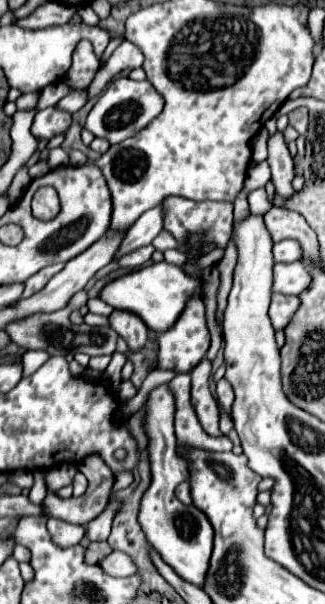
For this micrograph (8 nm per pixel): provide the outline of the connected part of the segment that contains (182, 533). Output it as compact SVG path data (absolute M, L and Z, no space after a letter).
M167 384L155 388L147 400L147 434L149 434L149 460L153 482L149 490L143 494L141 510L139 510L139 524L147 534L151 546L163 556L163 560L189 584L203 588L211 552L213 552L213 536L215 530L203 512L199 512L192 504L185 506L183 502L175 500L175 488L191 478L191 462L179 458L175 452L175 430L173 430L173 414L175 402L167 388Z

